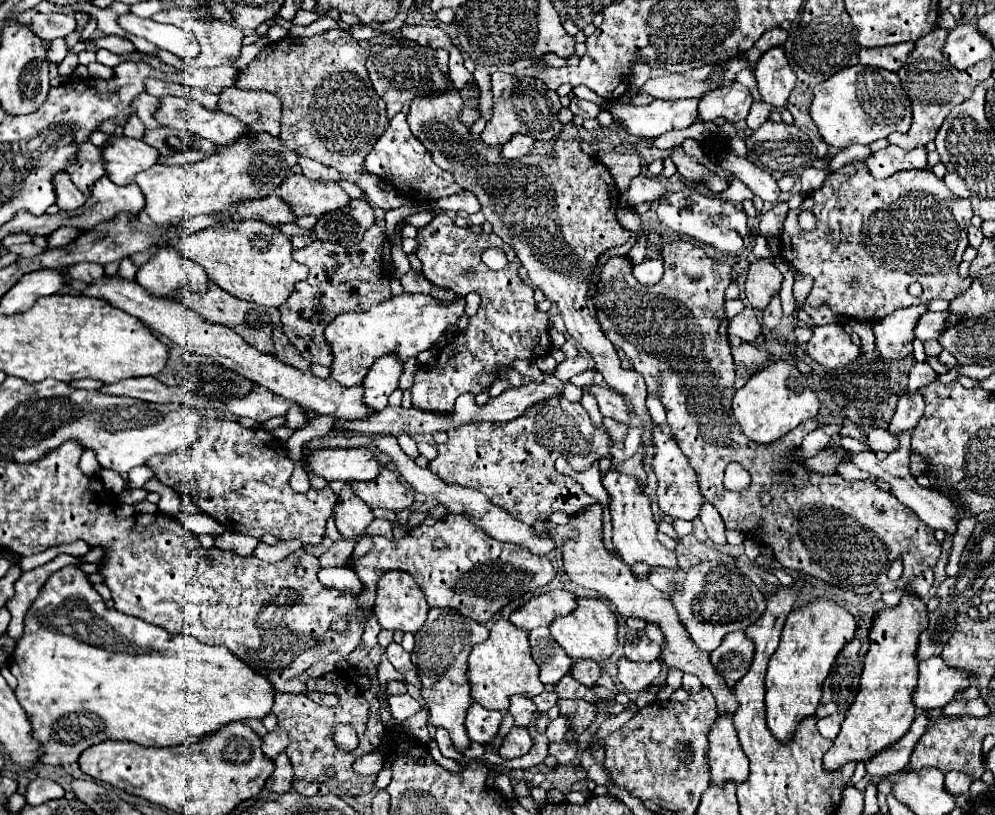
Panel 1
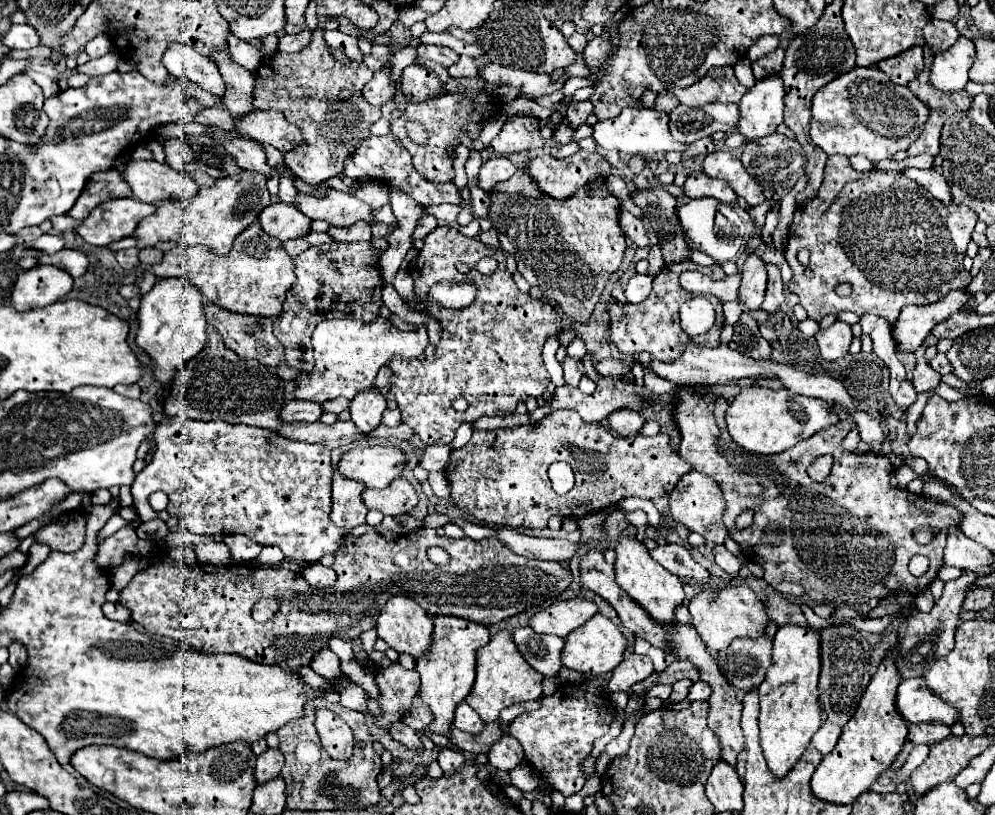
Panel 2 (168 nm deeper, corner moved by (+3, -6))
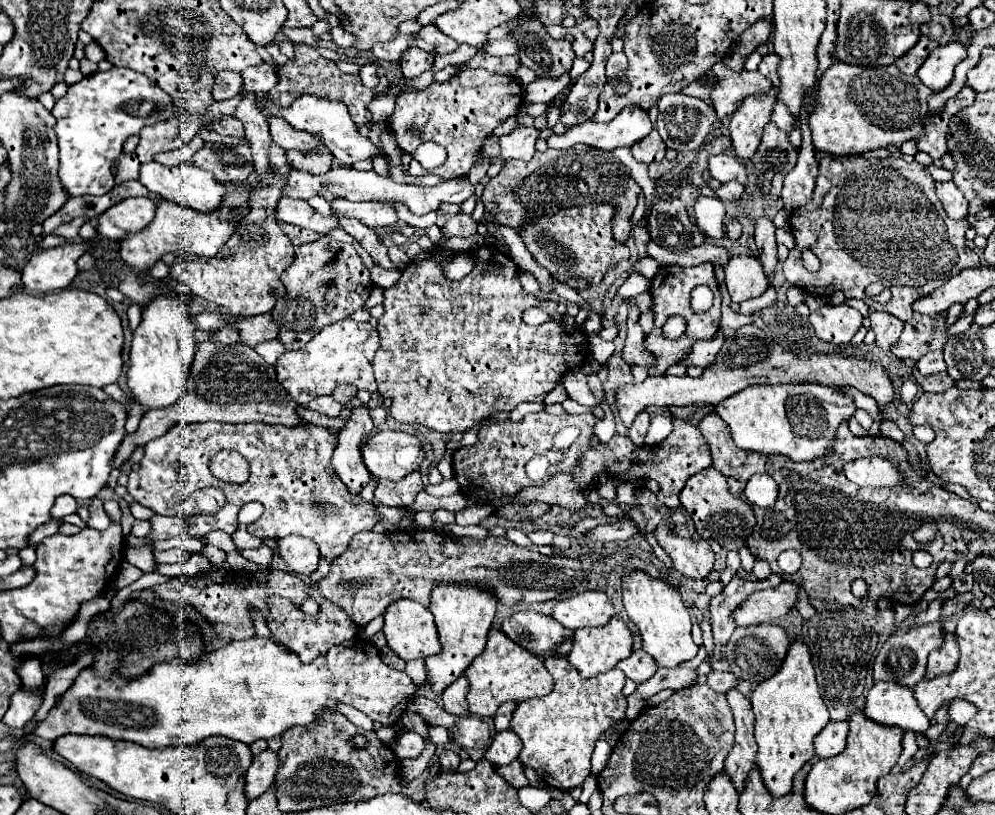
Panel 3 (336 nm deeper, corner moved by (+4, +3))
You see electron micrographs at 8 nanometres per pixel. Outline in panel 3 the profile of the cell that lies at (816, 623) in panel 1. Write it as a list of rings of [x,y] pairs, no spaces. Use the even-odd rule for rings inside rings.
[[[801,637],[791,641],[781,669],[767,681],[759,683],[751,693],[751,705],[755,713],[755,741],[759,745],[757,765],[761,777],[771,795],[785,795],[791,791],[793,775],[807,761],[813,761],[813,737],[829,723],[829,711],[819,695],[811,653]]]

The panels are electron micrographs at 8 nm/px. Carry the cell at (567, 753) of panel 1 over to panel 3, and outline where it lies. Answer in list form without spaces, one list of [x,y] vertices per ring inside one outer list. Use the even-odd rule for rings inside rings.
[[[551,651],[549,657],[545,659],[545,667],[553,675],[553,691],[545,697],[519,703],[517,709],[513,711],[511,729],[523,741],[523,749],[521,749],[519,759],[525,765],[533,767],[539,773],[543,783],[553,785],[553,787],[563,789],[563,791],[571,791],[573,787],[579,787],[583,783],[583,779],[591,773],[591,753],[593,753],[593,747],[595,747],[595,741],[599,739],[599,735],[605,729],[609,729],[613,723],[617,723],[619,719],[625,717],[627,699],[621,693],[621,687],[625,683],[625,675],[619,667],[613,667],[607,673],[585,679],[579,675],[579,671],[569,661],[565,661],[565,657],[557,659],[555,651]]]

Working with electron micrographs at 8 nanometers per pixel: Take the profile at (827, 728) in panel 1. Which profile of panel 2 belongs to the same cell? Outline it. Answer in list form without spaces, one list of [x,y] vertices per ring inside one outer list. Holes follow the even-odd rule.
[[[824,722],[824,726],[812,736],[812,746],[814,746],[822,756],[826,756],[826,754],[830,754],[830,752],[834,750],[834,746],[836,746],[836,742],[838,742],[838,738],[840,738],[840,732],[842,732],[840,726],[836,726],[836,724],[832,724],[832,722]]]

